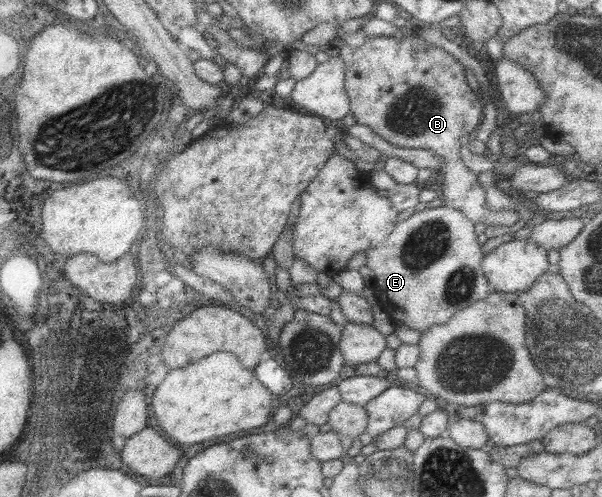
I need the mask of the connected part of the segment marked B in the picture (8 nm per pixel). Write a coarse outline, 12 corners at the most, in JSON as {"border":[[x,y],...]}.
{"border":[[406,30],[340,45],[356,124],[439,157],[442,205],[507,226],[460,159],[463,66]]}

